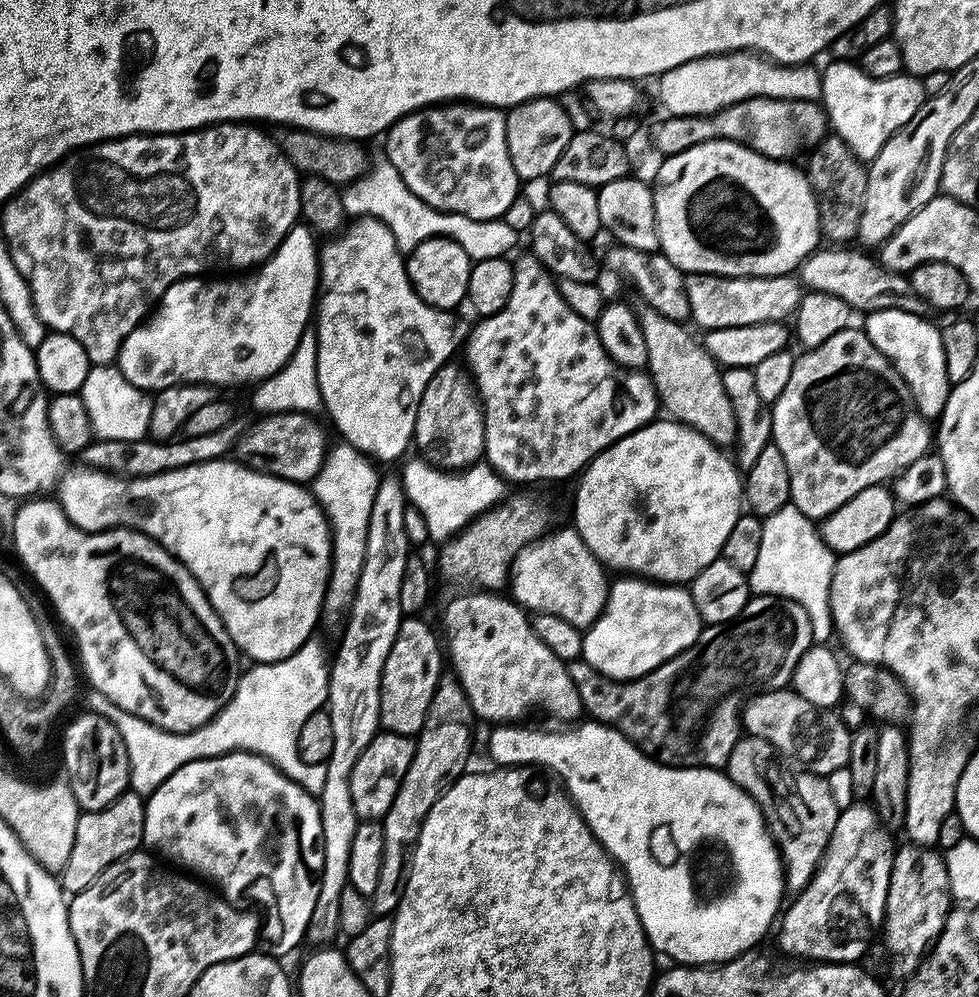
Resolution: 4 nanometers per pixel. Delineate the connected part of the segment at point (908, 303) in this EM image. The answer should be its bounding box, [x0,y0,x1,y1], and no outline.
[798,246,925,314]

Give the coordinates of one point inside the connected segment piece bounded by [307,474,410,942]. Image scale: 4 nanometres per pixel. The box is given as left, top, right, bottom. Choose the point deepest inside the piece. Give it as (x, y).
(355, 677)

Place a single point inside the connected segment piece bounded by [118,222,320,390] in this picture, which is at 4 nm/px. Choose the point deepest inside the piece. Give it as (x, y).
(206, 331)

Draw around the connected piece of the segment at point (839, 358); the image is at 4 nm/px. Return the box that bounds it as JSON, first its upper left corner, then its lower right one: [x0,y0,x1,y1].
[771,327,934,522]

